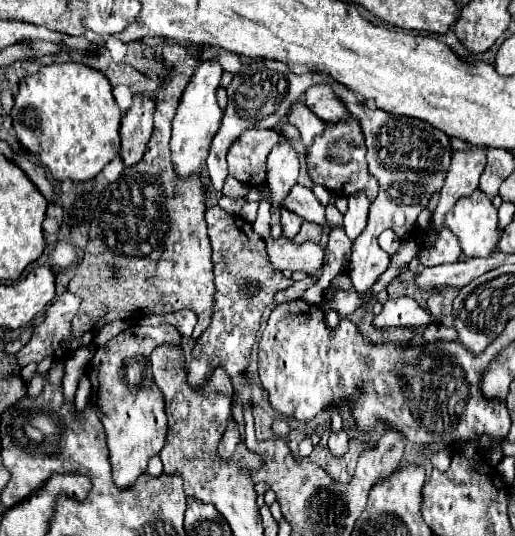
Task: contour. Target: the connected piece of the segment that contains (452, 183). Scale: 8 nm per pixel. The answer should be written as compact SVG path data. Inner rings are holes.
M470 147L464 151L452 153L450 167L444 177L444 187L440 189L440 203L432 215L434 227L444 225L444 215L454 207L456 199L472 195L478 189L478 179L486 167L486 149Z

